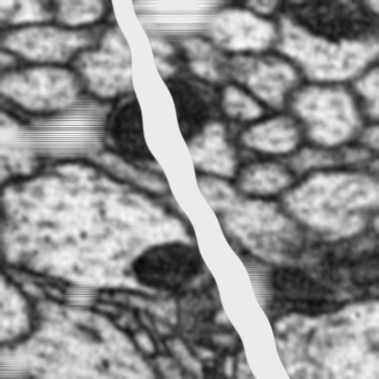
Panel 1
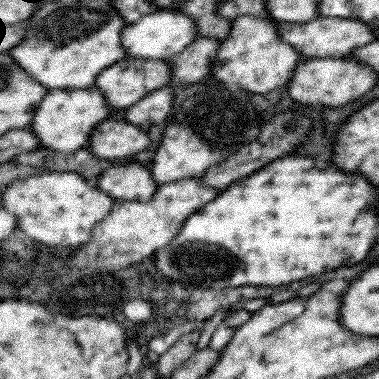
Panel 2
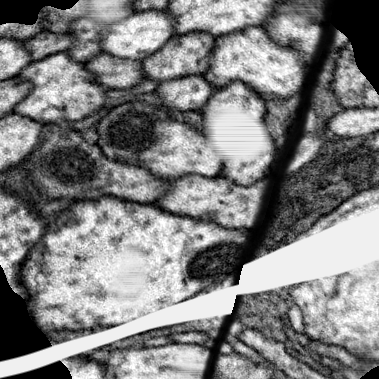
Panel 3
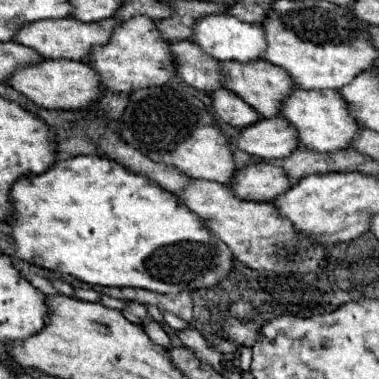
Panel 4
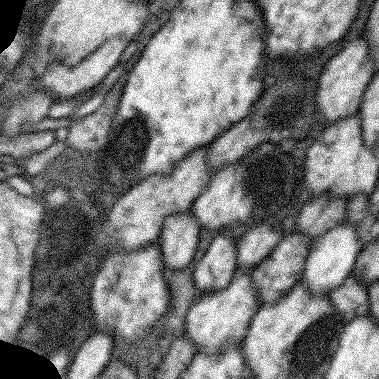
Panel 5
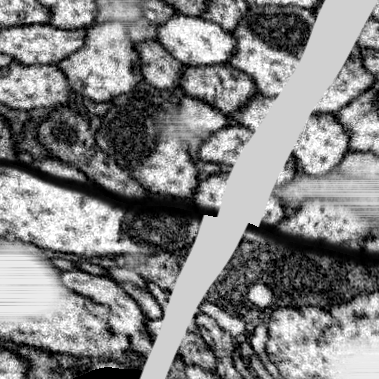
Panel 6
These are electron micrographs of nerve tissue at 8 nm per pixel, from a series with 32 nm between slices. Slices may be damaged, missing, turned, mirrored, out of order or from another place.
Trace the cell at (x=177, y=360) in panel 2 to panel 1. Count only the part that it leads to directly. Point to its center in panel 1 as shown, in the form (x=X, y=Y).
(x=179, y=350)

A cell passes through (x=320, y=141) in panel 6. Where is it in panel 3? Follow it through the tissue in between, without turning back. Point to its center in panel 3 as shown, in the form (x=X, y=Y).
(x=253, y=57)

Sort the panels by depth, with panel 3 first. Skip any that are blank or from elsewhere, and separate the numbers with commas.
3, 5, 6, 2, 1, 4

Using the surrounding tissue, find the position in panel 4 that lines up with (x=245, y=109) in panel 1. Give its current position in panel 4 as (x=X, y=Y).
(x=236, y=113)

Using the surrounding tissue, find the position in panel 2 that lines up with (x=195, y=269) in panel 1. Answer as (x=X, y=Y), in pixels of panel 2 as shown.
(x=171, y=264)

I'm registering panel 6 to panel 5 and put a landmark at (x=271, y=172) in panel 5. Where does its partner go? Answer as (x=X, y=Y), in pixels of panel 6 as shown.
(x=123, y=130)

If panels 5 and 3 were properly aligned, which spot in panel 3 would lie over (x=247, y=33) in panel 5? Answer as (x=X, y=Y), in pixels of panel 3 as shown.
(x=50, y=258)

